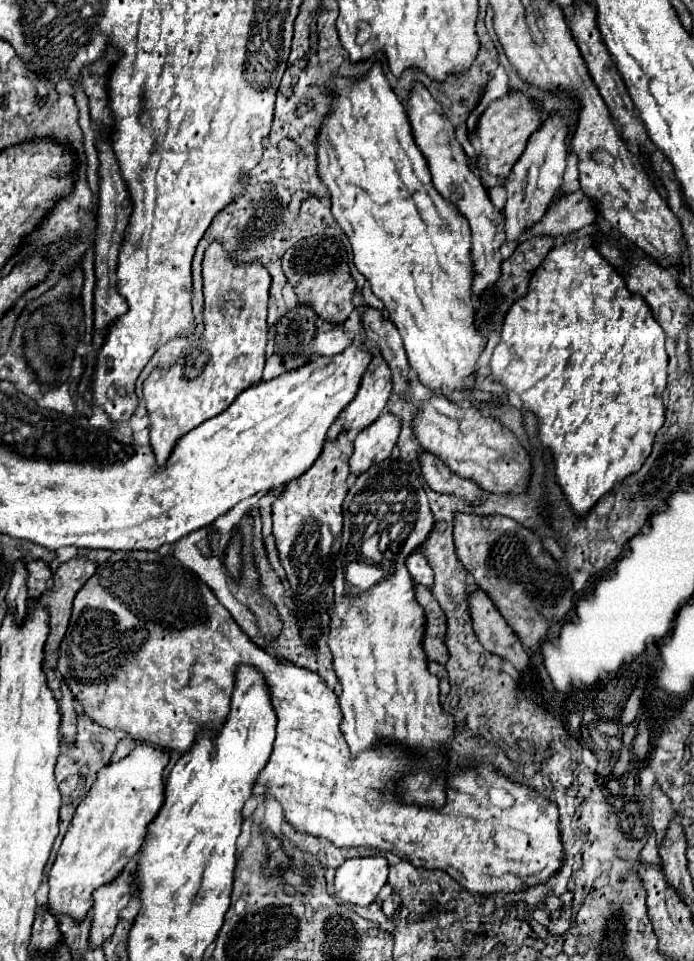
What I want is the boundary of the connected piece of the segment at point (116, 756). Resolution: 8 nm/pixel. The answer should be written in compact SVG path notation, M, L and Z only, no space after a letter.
M124 738L124 740L120 740L120 744L118 744L118 748L114 750L114 754L112 754L112 762L118 762L120 758L124 758L132 748L136 746L136 742L132 740L132 738Z

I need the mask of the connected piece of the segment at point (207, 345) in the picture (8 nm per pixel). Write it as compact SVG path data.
M214 242L204 254L202 280L204 334L198 352L184 354L166 372L154 370L142 390L150 418L150 446L160 468L166 466L178 438L224 412L242 390L262 380L268 342L268 270L262 264L232 264L224 248Z

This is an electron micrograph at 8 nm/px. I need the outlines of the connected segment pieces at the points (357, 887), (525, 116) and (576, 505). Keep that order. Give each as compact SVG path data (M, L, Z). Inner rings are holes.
M380 856L350 858L336 868L336 898L352 906L370 906L388 878L388 862Z
M508 92L504 98L494 100L484 114L480 116L476 128L470 132L470 142L478 152L478 168L486 188L502 186L510 174L510 168L516 164L520 154L526 148L528 136L540 126L540 114L534 104L522 92Z
M584 236L578 238L576 242L566 242L558 248L552 248L548 252L548 256L544 258L544 262L540 264L540 268L534 272L532 280L530 280L530 288L528 294L520 300L516 300L512 304L512 308L506 314L504 320L504 328L502 328L502 338L500 344L494 348L492 360L490 360L490 368L492 368L492 376L494 380L498 380L504 386L504 392L516 392L522 398L522 404L528 412L532 412L534 416L538 416L538 440L540 444L544 444L552 458L554 458L554 474L556 474L556 482L562 488L562 494L568 502L568 506L572 508L574 516L586 516L594 504L598 502L600 496L604 496L606 492L614 490L624 478L636 474L644 460L650 456L652 452L652 444L654 444L654 436L660 430L660 426L664 424L664 414L666 414L666 406L664 406L664 390L666 390L666 364L668 364L668 354L664 348L666 342L666 334L664 330L656 324L652 310L648 308L648 304L644 304L644 300L640 300L640 296L632 296L632 292L628 292L624 278L616 272L616 268L612 268L598 252L596 248L592 248L592 238Z

